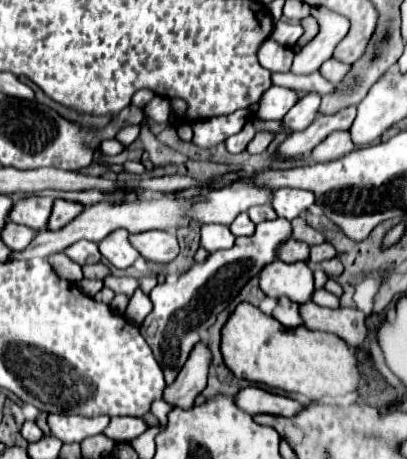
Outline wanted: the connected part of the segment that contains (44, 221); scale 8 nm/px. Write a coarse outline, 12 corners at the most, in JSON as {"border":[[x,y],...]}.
{"border":[[20,198],[10,220],[48,230],[54,198]]}

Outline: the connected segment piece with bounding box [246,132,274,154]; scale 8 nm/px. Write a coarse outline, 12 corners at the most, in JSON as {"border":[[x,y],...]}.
{"border":[[268,132],[254,136],[248,144],[250,154],[262,154],[274,136]]}

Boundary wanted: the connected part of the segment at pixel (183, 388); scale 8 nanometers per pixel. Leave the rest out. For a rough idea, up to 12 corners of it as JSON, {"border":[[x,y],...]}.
{"border":[[192,348],[178,380],[166,386],[164,400],[190,408],[206,388],[210,348]]}

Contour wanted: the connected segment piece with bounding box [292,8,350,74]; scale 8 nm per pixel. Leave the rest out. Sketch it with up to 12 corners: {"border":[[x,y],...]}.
{"border":[[312,8],[320,34],[296,54],[294,74],[310,74],[350,30],[348,18]]}

